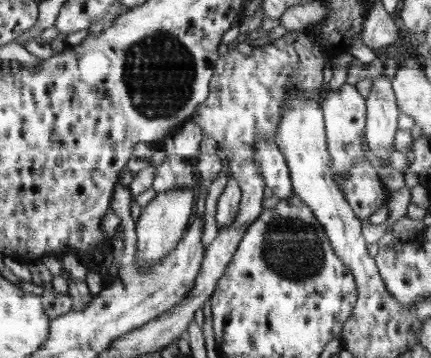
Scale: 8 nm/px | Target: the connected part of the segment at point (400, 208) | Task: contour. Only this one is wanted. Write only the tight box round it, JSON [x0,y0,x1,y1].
[363,188,411,244]

